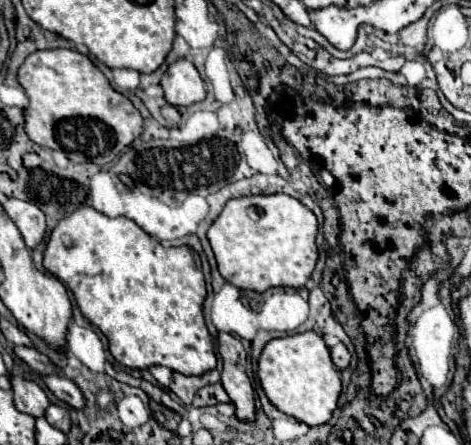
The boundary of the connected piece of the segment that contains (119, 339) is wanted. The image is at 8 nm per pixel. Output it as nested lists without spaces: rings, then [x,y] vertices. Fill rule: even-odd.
[[[79,207],[53,229],[43,265],[65,283],[81,313],[103,331],[109,339],[109,351],[119,363],[133,369],[165,365],[183,375],[201,375],[215,369],[217,359],[201,311],[207,293],[205,278],[187,245],[163,247],[151,235],[145,235],[131,219],[107,217],[93,207]]]

